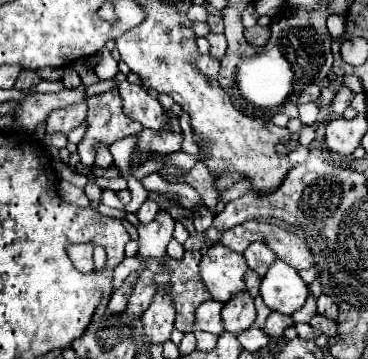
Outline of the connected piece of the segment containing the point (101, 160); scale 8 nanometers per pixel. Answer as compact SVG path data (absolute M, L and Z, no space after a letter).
M100 147L98 153L96 153L96 167L98 169L108 169L110 165L114 165L114 159L112 159L108 147Z

